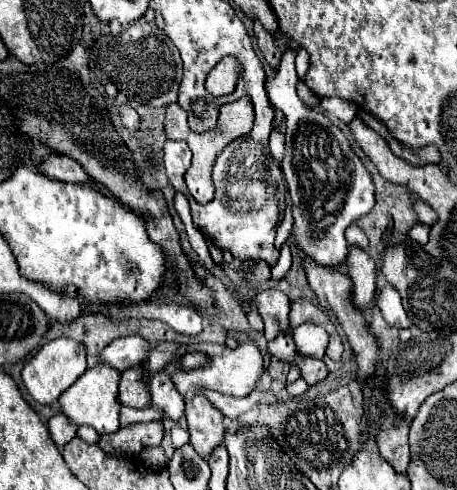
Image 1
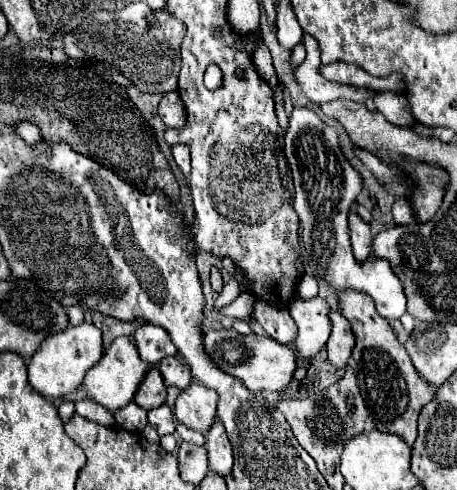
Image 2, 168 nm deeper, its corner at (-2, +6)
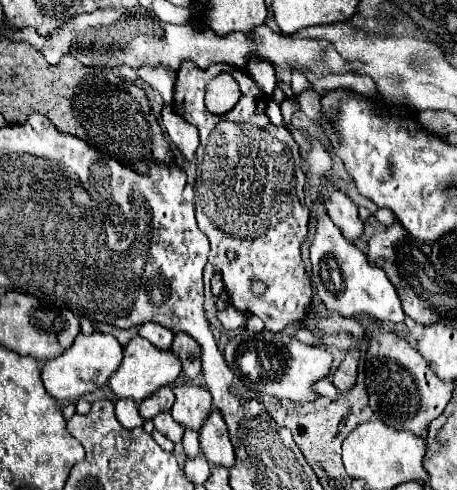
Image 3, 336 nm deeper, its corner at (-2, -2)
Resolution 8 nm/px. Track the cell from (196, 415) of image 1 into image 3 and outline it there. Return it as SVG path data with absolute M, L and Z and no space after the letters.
M179 384L173 388L177 400L171 408L173 418L183 424L185 428L199 430L205 418L211 412L211 394L205 386L195 386L195 384Z

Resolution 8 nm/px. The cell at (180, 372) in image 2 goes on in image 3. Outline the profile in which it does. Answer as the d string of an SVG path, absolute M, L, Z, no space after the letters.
M177 332L171 350L183 362L183 376L193 380L201 372L201 346L187 332Z

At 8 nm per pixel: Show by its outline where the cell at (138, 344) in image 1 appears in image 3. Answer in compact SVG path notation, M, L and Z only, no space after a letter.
M147 322L139 328L139 334L143 338L147 338L153 346L161 348L161 350L167 350L171 348L171 342L173 342L173 332L169 332L169 328L161 326L161 324L155 324L155 322Z

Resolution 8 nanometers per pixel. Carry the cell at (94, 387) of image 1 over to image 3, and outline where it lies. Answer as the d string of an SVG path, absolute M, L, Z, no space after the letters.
M135 336L125 346L123 354L125 358L123 358L121 368L109 378L109 386L117 394L117 398L133 398L135 402L141 402L147 396L151 396L157 388L175 382L181 374L181 362L177 360L177 356L173 356L173 350L153 348L149 340L143 340L143 336Z

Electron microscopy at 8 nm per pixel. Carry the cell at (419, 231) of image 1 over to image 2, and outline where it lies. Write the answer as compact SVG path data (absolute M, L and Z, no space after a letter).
M397 198L395 204L393 204L393 218L399 226L405 226L405 224L411 224L413 222L413 208L409 204L409 200L403 200L403 198Z

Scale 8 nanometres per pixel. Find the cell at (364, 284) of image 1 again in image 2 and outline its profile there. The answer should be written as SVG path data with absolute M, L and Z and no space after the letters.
M355 212L349 214L349 230L351 230L351 246L353 246L353 252L355 252L355 260L359 264L363 264L365 260L371 258L371 242L373 242L373 236L369 232L369 224L365 224Z

